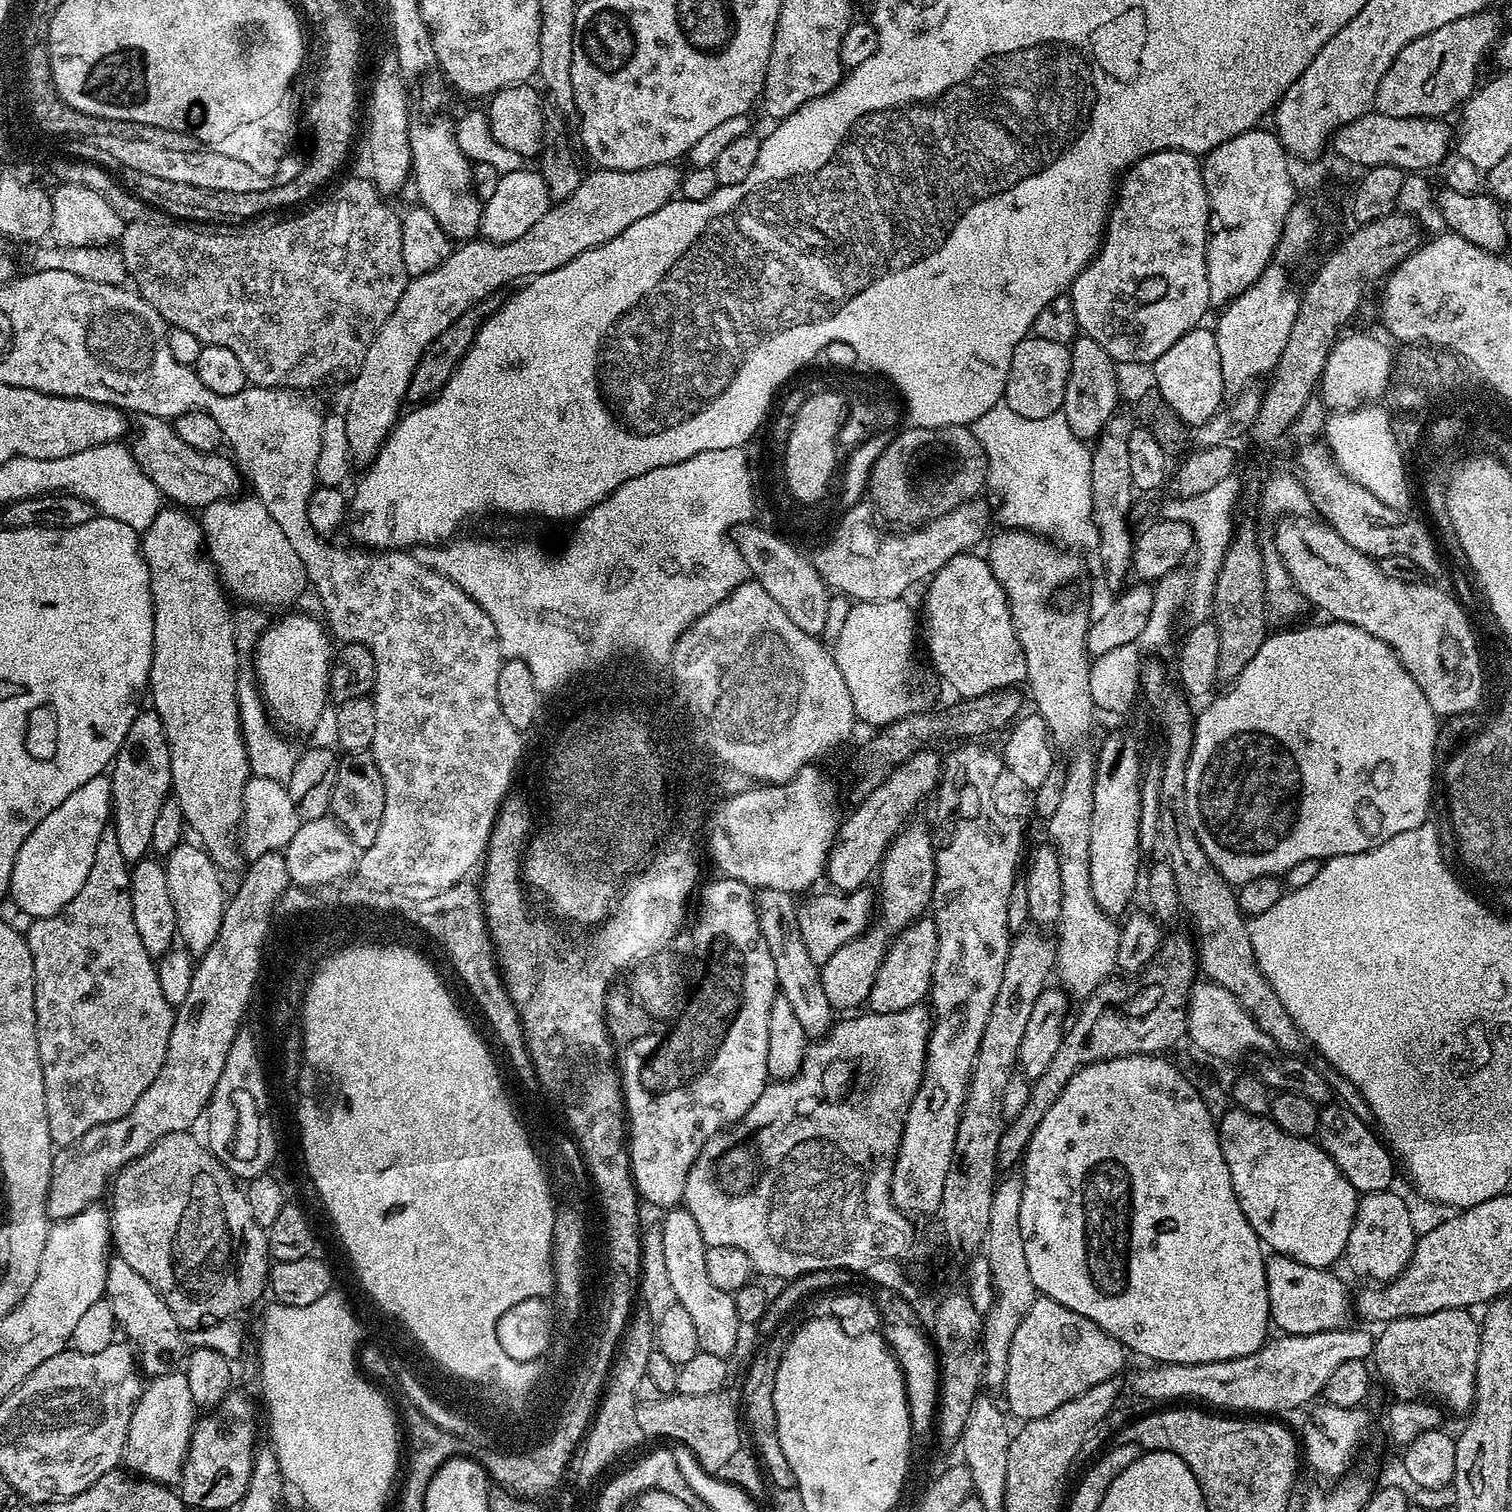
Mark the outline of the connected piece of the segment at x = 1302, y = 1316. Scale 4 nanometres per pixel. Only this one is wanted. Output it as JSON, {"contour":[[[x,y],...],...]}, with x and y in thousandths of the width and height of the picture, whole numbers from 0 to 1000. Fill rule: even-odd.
{"contour":[[[841,829],[838,831],[836,839],[837,840],[837,851],[839,851],[839,858],[840,858],[840,868],[841,868],[841,875],[844,876],[847,878],[846,880],[847,882],[851,882],[853,884],[860,884],[861,882],[872,882],[872,881],[884,881],[886,878],[892,878],[893,873],[892,873],[892,870],[894,871],[896,868],[896,862],[893,859],[893,854],[892,857],[892,852],[883,844],[883,841],[879,840],[878,839],[870,839],[869,837],[864,837],[861,835],[858,835],[856,832],[853,831],[848,831],[846,829]]]}

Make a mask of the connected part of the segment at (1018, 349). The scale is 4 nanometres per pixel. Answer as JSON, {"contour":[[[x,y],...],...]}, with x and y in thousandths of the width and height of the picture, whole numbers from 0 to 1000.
{"contour":[[[680,222],[671,229],[671,237],[668,237],[668,247],[665,250],[663,267],[677,276],[692,276],[702,272],[705,261],[705,250],[708,247],[708,230],[706,228],[694,226],[692,224]]]}

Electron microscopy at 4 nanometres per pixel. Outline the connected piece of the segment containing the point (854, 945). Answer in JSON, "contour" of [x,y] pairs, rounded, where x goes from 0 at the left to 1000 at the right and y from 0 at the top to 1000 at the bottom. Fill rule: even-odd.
{"contour":[[[605,544],[601,544],[600,547],[596,550],[595,552],[587,559],[587,563],[585,564],[584,569],[581,575],[581,583],[582,582],[582,587],[581,587],[581,606],[582,608],[577,610],[575,613],[574,616],[570,617],[567,620],[565,620],[562,623],[560,623],[560,626],[557,626],[557,628],[554,628],[550,634],[545,638],[544,638],[542,642],[542,646],[544,647],[544,655],[546,655],[546,660],[549,663],[550,663],[551,667],[556,668],[556,667],[563,667],[561,668],[566,668],[568,664],[571,665],[573,662],[575,655],[578,652],[579,649],[579,645],[582,643],[582,640],[585,636],[585,632],[587,630],[588,626],[591,621],[591,620],[597,616],[599,614],[601,614],[603,611],[605,611],[606,608],[609,608],[614,603],[615,599],[616,597],[616,589],[619,585],[619,565],[618,563],[618,558],[616,558],[616,553],[614,551],[614,548],[611,545],[605,545]]]}

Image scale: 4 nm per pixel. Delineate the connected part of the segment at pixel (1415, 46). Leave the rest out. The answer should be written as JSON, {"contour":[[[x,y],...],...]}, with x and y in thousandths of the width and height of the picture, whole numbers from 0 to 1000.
{"contour":[[[983,7],[964,12],[946,20],[940,25],[933,28],[922,38],[919,46],[911,54],[909,73],[919,78],[955,78],[960,71],[965,72],[976,60],[979,50],[979,42],[981,36],[987,34],[991,26],[989,13]]]}

